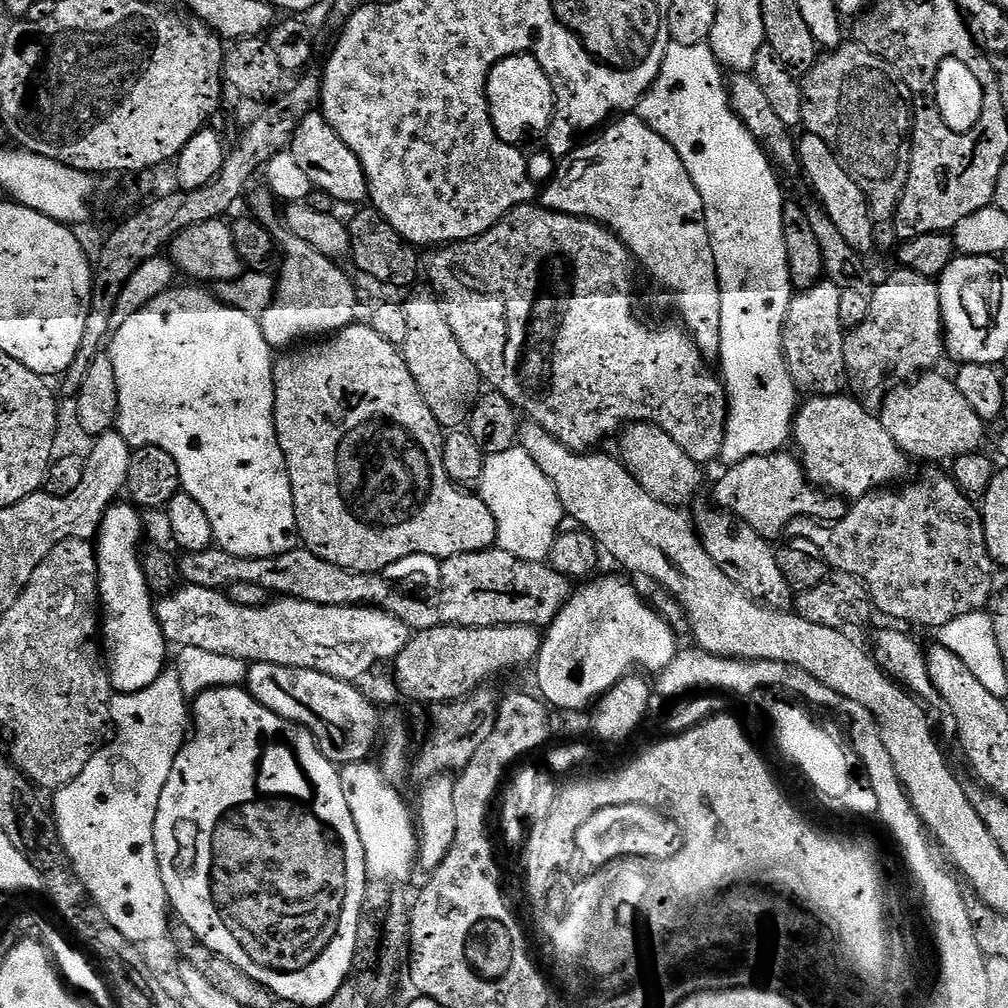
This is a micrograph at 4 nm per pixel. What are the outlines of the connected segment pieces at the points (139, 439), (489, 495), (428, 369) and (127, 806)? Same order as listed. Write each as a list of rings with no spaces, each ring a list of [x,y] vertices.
[[[173,286],[168,291],[158,294],[154,302],[142,306],[126,322],[122,322],[111,333],[110,343],[106,351],[114,362],[114,375],[118,378],[118,418],[115,431],[120,433],[128,447],[135,450],[146,446],[158,446],[178,462],[178,474],[183,491],[198,502],[209,518],[210,530],[215,547],[226,550],[242,558],[270,558],[278,554],[286,554],[300,544],[298,518],[294,514],[294,494],[290,486],[290,474],[286,470],[286,458],[282,454],[282,446],[278,446],[278,434],[274,426],[274,390],[276,383],[272,377],[274,350],[266,342],[260,329],[257,317],[246,314],[242,310],[234,310],[234,306],[226,306],[204,286]]]
[[[517,446],[485,459],[478,495],[494,514],[499,548],[523,560],[547,561],[566,513],[554,482],[538,470],[538,462],[524,448]]]
[[[435,295],[412,296],[409,300],[405,299],[403,305],[406,310],[406,319],[410,321],[408,337],[402,349],[406,366],[410,370],[414,382],[418,382],[418,390],[422,390],[422,398],[426,398],[426,406],[430,406],[430,414],[434,414],[441,429],[463,429],[472,416],[477,400],[482,395],[480,371],[476,369],[474,362],[470,362],[470,358],[466,358],[466,350],[462,350],[462,346],[458,346],[458,338],[454,338],[454,330],[450,330],[450,322],[444,313],[444,305]]]
[[[181,648],[180,655],[180,676],[172,670],[166,668],[162,675],[157,678],[154,683],[151,683],[146,690],[117,693],[113,695],[111,700],[111,725],[113,732],[111,738],[95,752],[94,758],[87,763],[87,766],[82,770],[82,774],[70,782],[66,787],[59,789],[55,793],[54,806],[52,804],[53,820],[56,823],[56,831],[60,836],[60,841],[63,842],[64,848],[68,852],[72,864],[75,866],[75,872],[78,874],[80,881],[86,886],[87,892],[91,895],[92,900],[109,918],[110,924],[118,928],[119,931],[130,941],[134,941],[141,946],[148,945],[148,942],[158,942],[163,937],[164,939],[170,932],[170,919],[166,910],[169,909],[167,888],[162,883],[161,868],[158,866],[157,848],[154,842],[154,822],[157,820],[157,810],[159,799],[162,798],[162,789],[166,786],[166,781],[170,776],[170,771],[173,770],[174,759],[177,758],[190,732],[190,706],[186,702],[186,695],[189,698],[195,698],[209,692],[211,688],[234,688],[243,685],[248,679],[248,670],[250,667],[249,661],[239,660],[233,656],[223,656],[222,654],[210,654],[210,650],[198,650],[197,648]]]

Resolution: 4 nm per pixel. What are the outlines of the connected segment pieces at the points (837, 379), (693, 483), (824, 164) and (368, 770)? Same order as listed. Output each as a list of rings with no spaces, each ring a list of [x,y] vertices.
[[[825,278],[819,280],[814,287],[797,291],[793,295],[784,319],[784,357],[797,393],[805,397],[839,396],[849,391],[845,335],[846,329],[842,326],[842,292],[838,286],[834,286],[834,282]]]
[[[632,422],[623,429],[620,440],[619,459],[622,461],[624,469],[658,502],[662,502],[671,508],[683,509],[684,504],[688,504],[700,492],[700,487],[704,484],[705,469],[666,430],[662,430],[656,424],[646,424],[643,422]]]
[[[804,134],[796,140],[796,158],[799,171],[804,171],[806,179],[812,183],[812,188],[816,191],[815,199],[818,201],[825,214],[834,222],[834,227],[846,238],[846,243],[854,246],[854,250],[861,254],[868,254],[874,248],[874,226],[870,222],[870,210],[866,202],[866,194],[858,190],[858,182],[842,170],[834,150],[822,142],[822,138],[811,134]]]
[[[375,763],[346,764],[340,768],[342,794],[346,794],[346,806],[354,814],[354,826],[358,826],[358,838],[362,838],[362,850],[366,854],[369,877],[380,882],[400,882],[412,876],[417,867],[417,825],[414,812],[400,797],[400,790],[384,777]]]

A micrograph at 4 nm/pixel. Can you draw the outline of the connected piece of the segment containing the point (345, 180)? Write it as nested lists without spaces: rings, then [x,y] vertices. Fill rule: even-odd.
[[[319,111],[302,118],[290,150],[294,154],[294,162],[298,162],[298,166],[310,178],[313,189],[329,192],[341,205],[344,203],[360,206],[368,200],[368,183],[362,170],[362,162],[358,162],[354,150],[350,150],[350,146],[346,146],[346,142],[338,138],[328,119]]]

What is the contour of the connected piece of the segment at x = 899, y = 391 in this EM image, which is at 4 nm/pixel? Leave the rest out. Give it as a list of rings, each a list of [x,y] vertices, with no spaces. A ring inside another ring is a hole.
[[[940,370],[925,372],[907,386],[895,388],[884,400],[878,415],[882,426],[886,426],[886,434],[890,434],[904,455],[913,461],[951,462],[957,456],[979,452],[985,447],[985,420],[978,418],[970,402],[962,398],[955,379],[948,377],[947,380]]]

